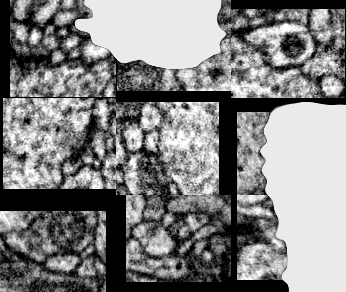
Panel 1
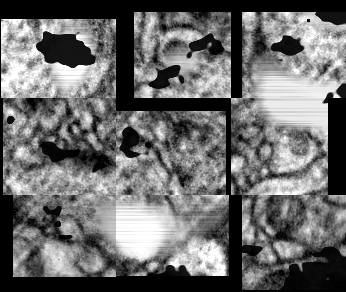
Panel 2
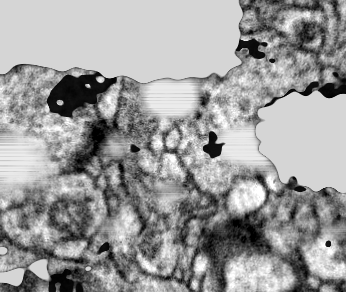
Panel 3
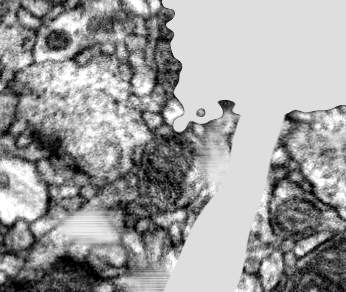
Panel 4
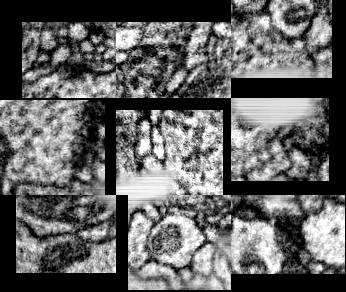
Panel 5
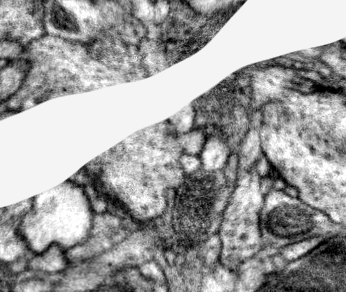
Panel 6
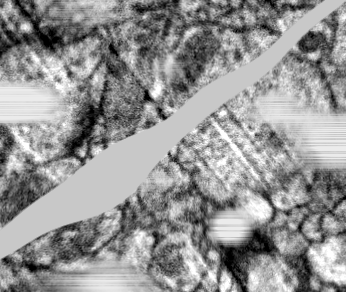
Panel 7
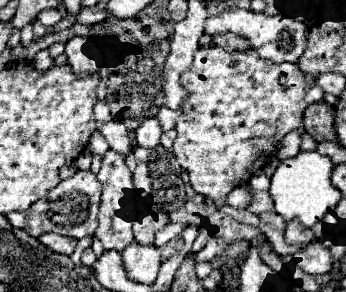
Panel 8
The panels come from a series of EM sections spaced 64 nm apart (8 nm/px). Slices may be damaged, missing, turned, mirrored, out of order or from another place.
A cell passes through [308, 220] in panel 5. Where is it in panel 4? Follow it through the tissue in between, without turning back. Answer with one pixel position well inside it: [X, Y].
[10, 264]

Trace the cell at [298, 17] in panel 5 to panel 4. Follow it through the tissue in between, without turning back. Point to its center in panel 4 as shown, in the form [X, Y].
[102, 20]

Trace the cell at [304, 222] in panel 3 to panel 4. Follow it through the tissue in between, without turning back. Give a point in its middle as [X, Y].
[17, 238]

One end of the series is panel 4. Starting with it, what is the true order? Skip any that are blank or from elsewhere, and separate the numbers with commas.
4, 6, 8, 1, 2, 3, 7, 5

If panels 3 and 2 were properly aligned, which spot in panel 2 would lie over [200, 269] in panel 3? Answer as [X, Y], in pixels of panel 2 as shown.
[236, 171]

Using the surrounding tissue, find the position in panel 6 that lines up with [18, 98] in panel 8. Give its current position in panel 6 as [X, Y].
[324, 113]

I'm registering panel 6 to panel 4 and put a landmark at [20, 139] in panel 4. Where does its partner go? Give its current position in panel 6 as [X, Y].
[26, 101]

